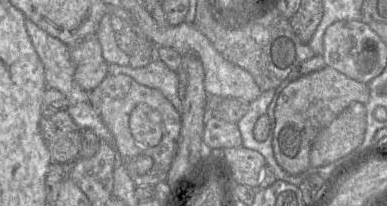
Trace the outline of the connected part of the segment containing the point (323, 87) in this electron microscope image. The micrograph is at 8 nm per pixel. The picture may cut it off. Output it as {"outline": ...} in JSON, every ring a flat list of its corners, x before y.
{"outline":[[330,66,290,82,280,93,274,110,272,146,278,164,291,175,306,171,310,167,311,146,318,133,351,103,366,104,369,96,366,83,351,79]]}

